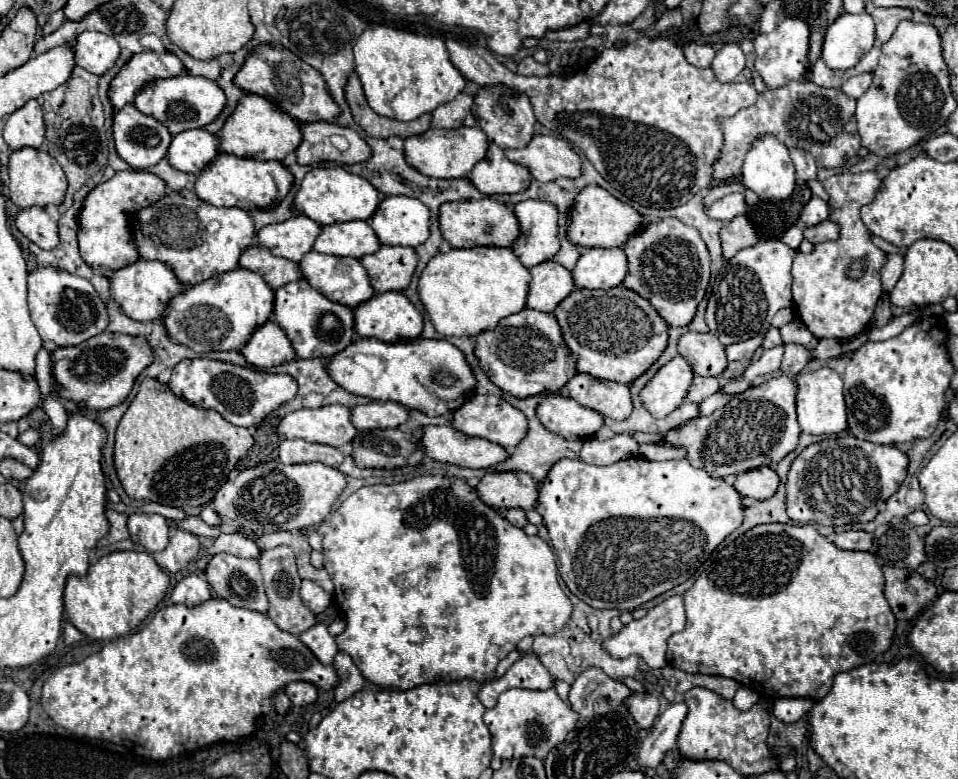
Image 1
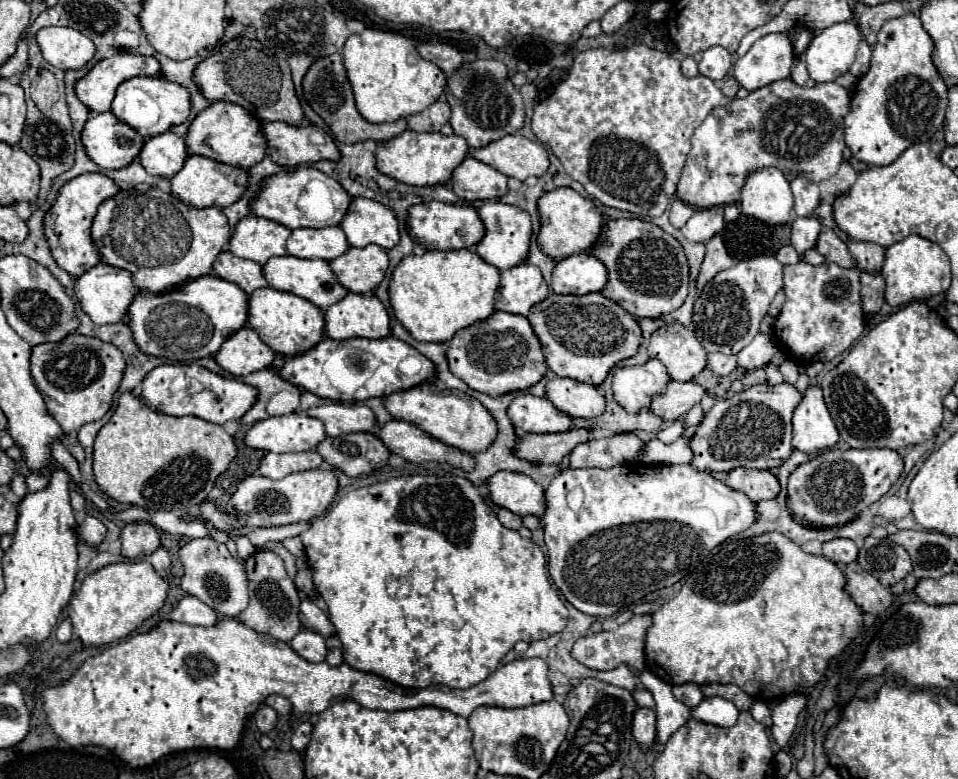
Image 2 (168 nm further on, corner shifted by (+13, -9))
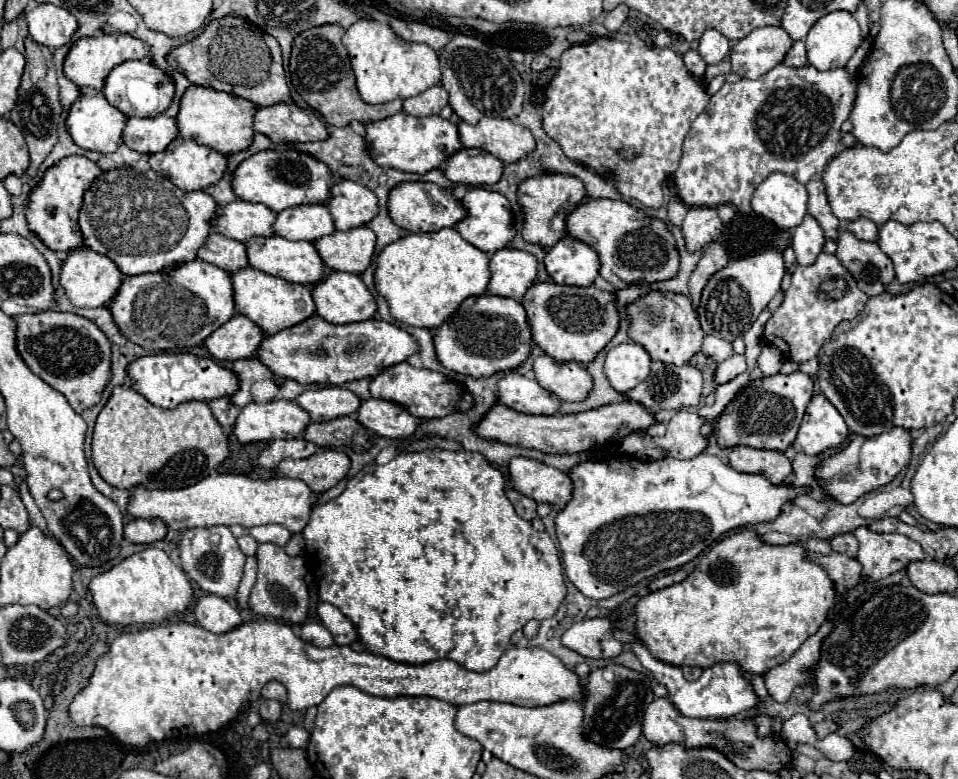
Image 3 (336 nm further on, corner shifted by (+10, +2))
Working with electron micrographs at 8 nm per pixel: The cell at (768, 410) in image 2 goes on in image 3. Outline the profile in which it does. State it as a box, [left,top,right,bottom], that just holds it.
[715,372,813,452]

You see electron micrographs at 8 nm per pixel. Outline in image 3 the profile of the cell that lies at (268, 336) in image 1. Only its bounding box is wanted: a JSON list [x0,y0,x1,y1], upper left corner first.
[205,314,263,362]

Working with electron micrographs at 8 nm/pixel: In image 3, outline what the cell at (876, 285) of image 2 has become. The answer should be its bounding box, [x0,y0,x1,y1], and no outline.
[837,228,895,296]

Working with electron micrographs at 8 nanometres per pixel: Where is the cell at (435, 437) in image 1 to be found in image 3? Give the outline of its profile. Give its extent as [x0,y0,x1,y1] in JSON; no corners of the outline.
[357,398,417,438]

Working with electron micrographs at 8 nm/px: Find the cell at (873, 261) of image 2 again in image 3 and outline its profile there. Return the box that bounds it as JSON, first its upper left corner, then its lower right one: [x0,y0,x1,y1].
[845,218,879,242]

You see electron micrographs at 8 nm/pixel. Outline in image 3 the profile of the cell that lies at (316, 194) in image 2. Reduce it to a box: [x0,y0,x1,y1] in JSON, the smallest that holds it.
[231,148,335,212]

